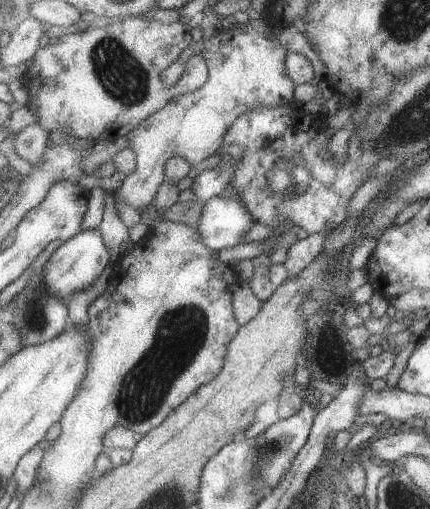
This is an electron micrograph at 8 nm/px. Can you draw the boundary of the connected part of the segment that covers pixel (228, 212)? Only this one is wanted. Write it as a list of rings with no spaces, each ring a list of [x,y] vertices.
[[[221,195],[204,202],[197,228],[203,244],[210,250],[219,251],[244,243],[245,232],[249,232],[254,224],[256,219],[243,202]]]

